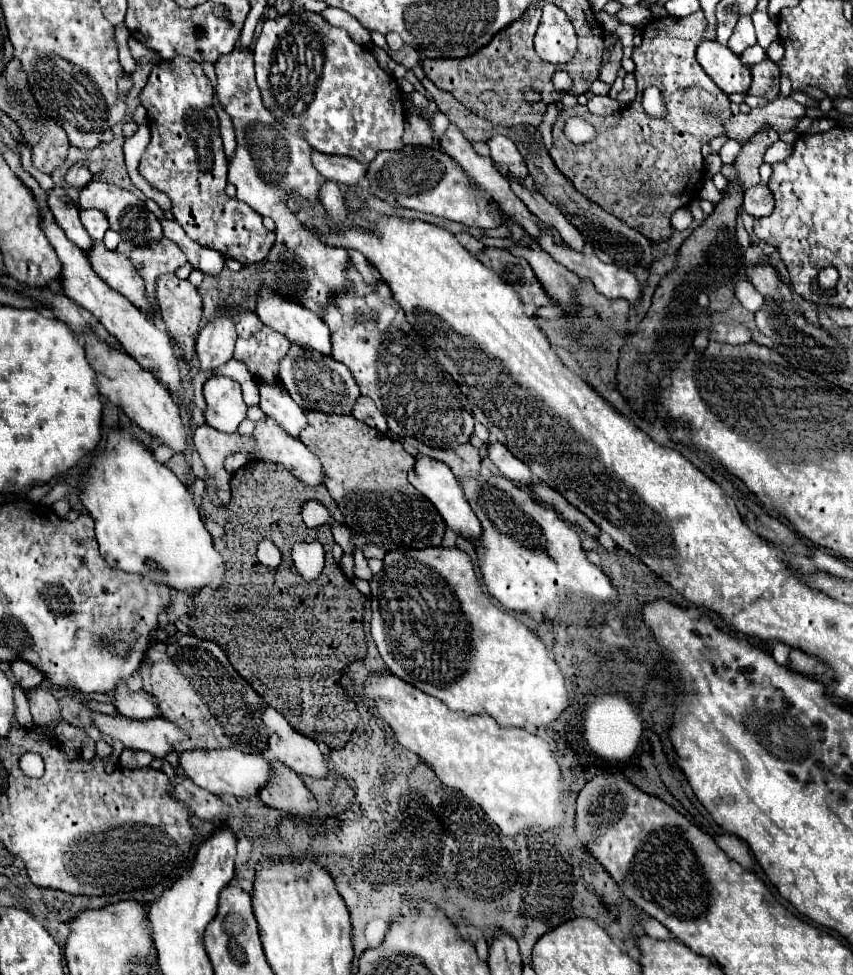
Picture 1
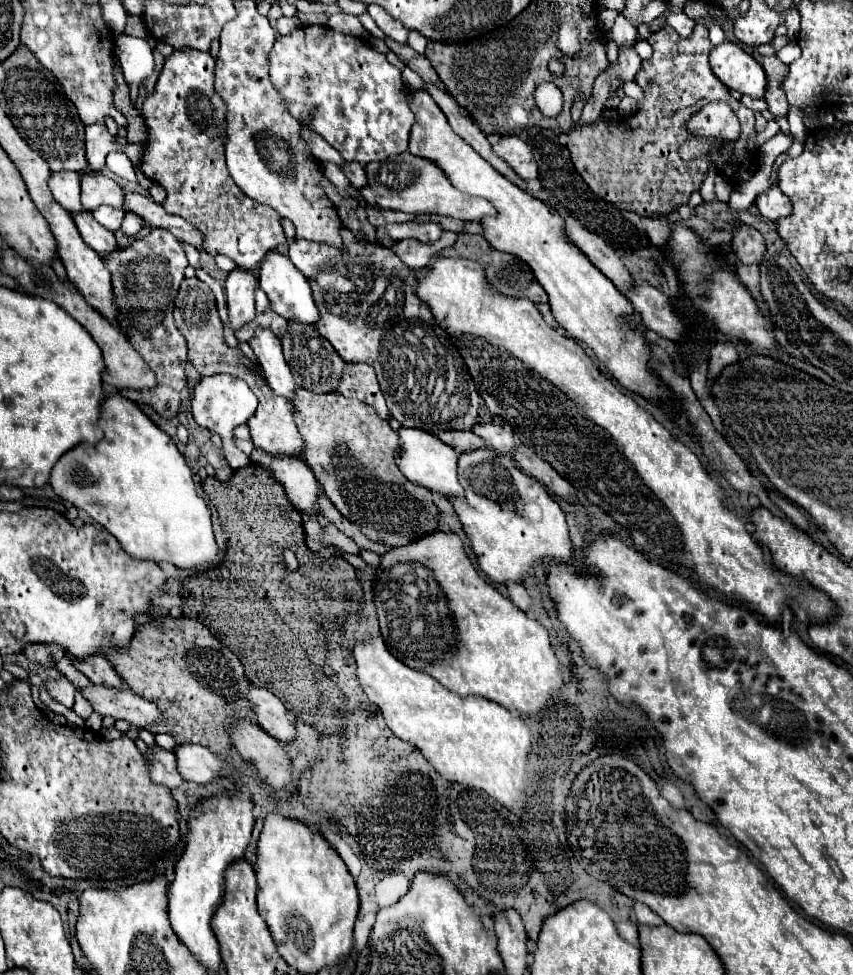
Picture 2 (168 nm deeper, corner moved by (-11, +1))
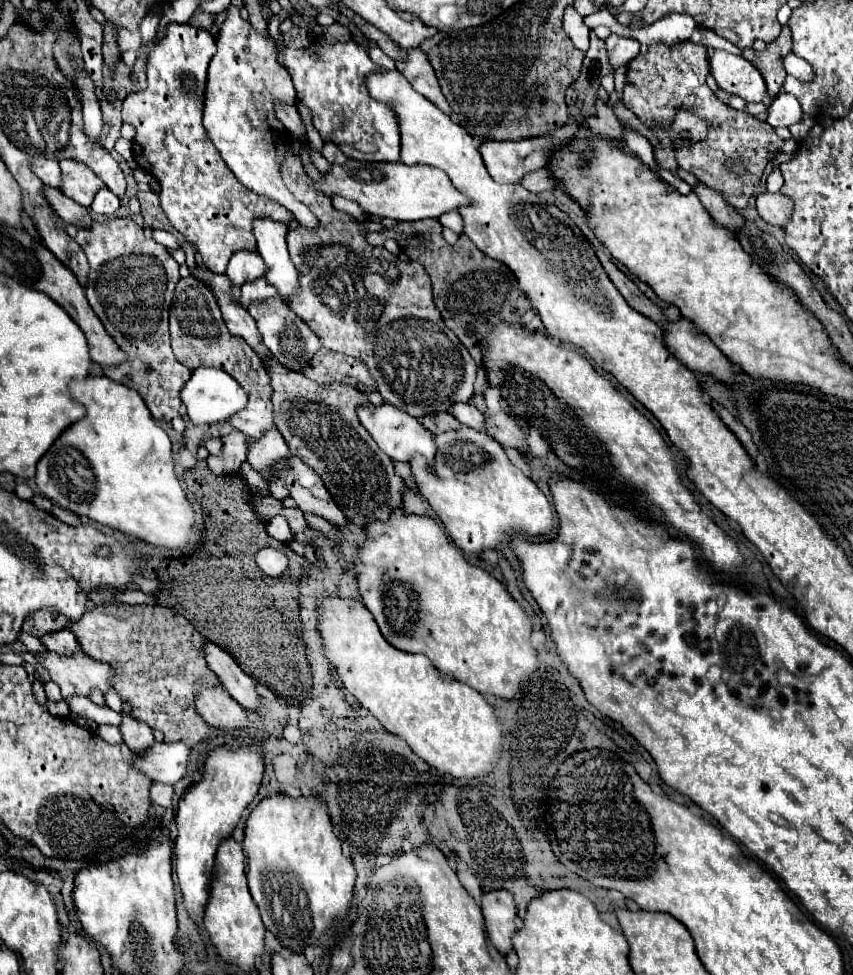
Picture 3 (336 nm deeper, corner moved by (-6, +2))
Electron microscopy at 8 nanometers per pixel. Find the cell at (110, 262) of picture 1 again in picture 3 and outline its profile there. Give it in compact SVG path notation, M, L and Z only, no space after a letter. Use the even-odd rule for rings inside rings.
M43 185L45 191L45 199L49 201L49 205L53 207L53 211L67 223L75 225L75 227L89 227L91 225L91 215L89 209L81 207L79 203L75 203L73 199L65 197L59 189Z

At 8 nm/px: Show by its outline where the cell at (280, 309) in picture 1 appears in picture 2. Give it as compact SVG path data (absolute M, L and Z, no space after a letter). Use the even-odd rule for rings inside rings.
M270 252L262 266L260 266L260 276L258 276L258 284L260 288L266 292L268 300L270 300L270 308L274 308L274 312L286 320L298 320L300 324L312 324L316 326L320 320L320 312L314 304L312 298L312 290L310 284L306 280L306 276L290 262L290 258L280 256L276 252Z

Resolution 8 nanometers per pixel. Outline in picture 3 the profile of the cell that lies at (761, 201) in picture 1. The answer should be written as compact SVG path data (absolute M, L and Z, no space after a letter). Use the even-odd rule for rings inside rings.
M761 193L755 201L755 207L765 223L777 227L785 227L793 211L793 203L781 193Z

